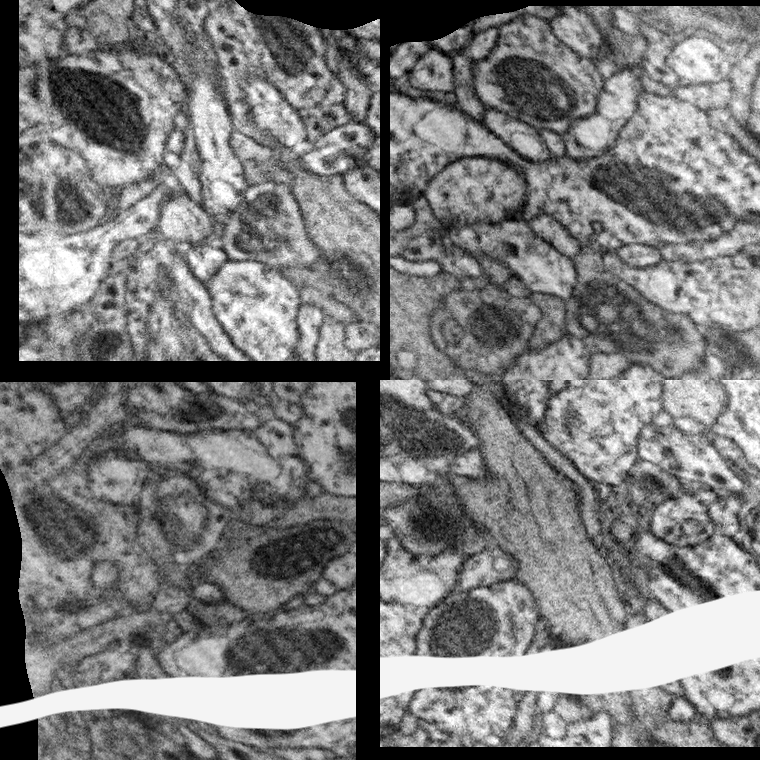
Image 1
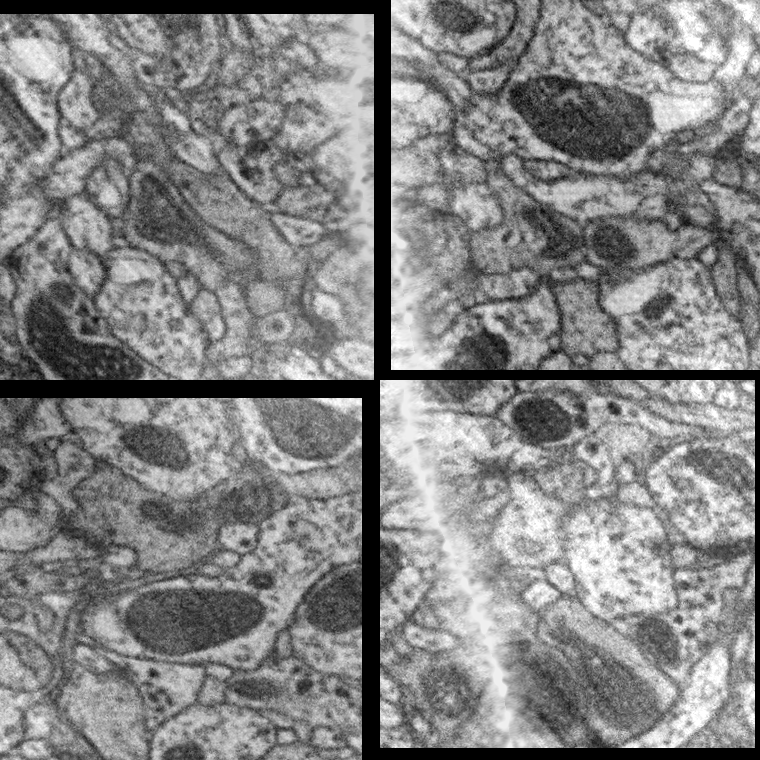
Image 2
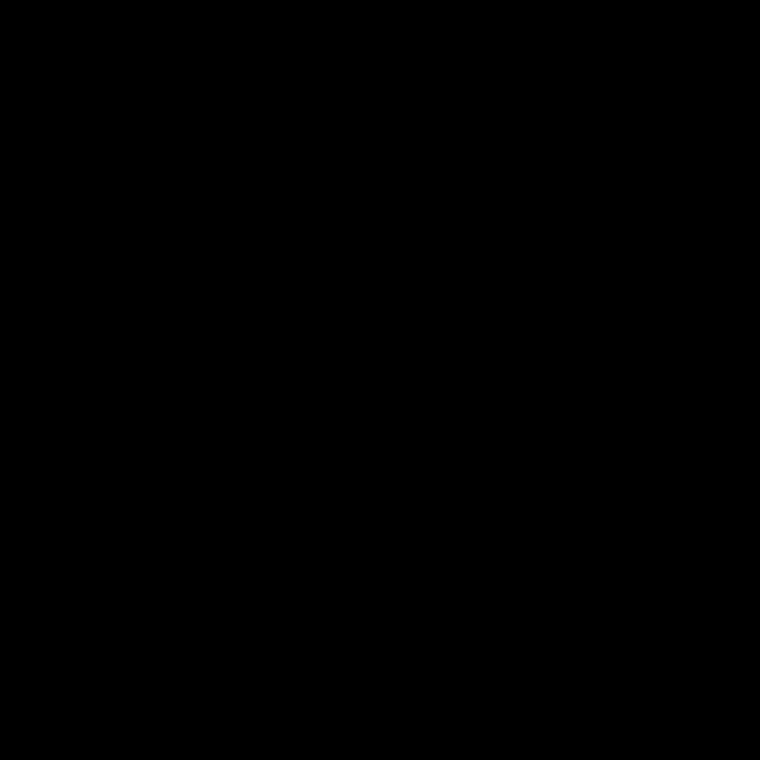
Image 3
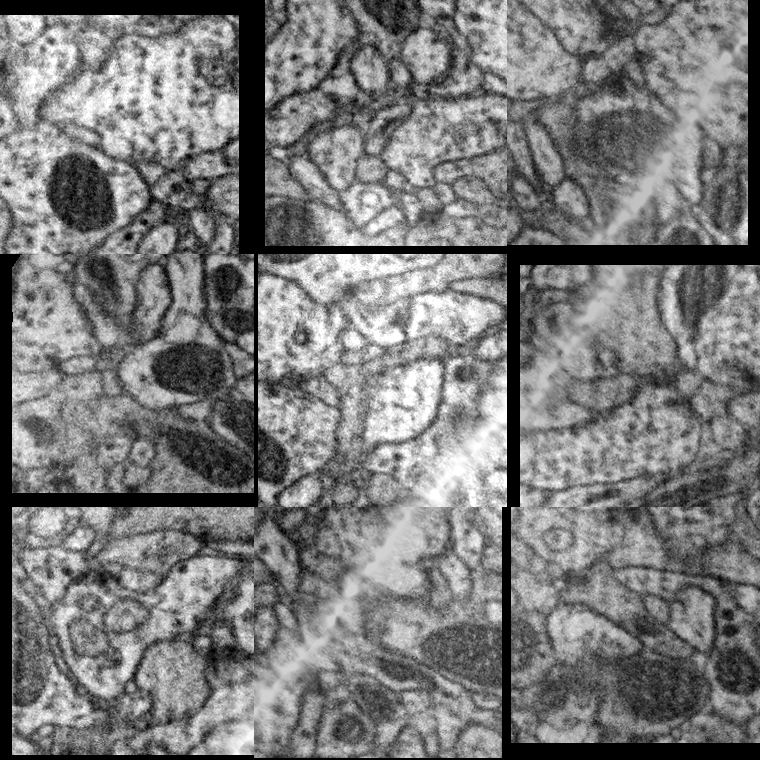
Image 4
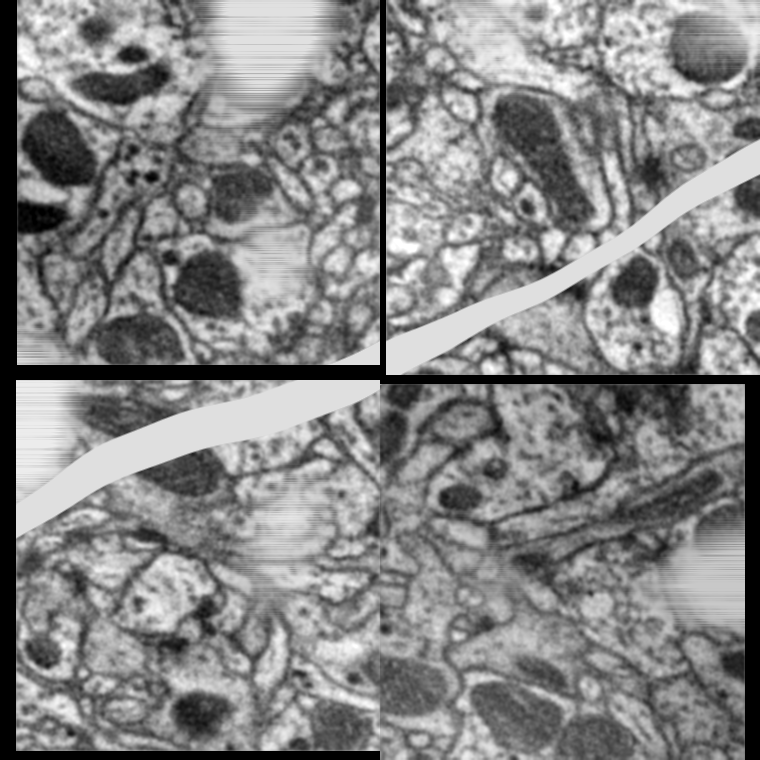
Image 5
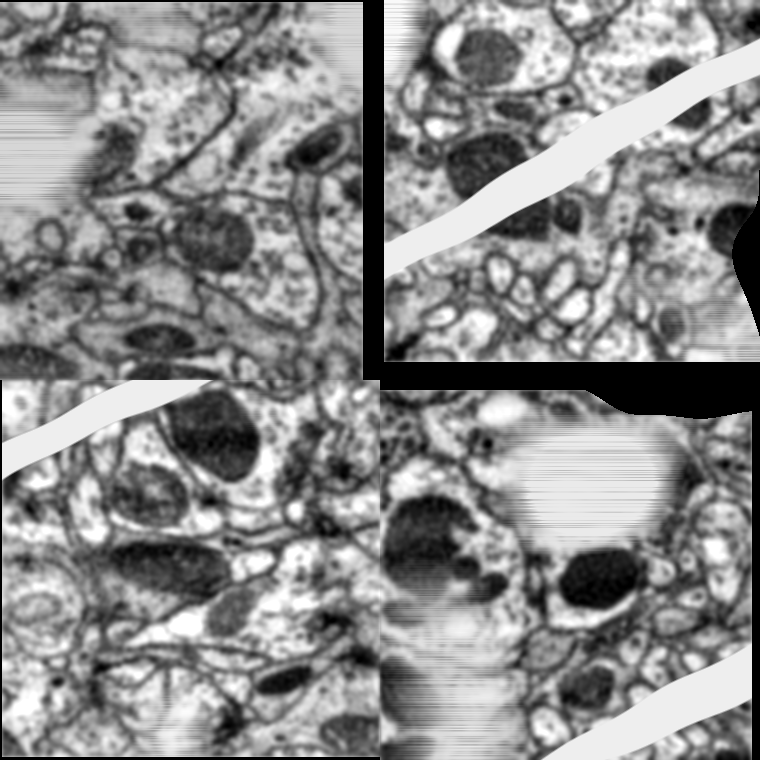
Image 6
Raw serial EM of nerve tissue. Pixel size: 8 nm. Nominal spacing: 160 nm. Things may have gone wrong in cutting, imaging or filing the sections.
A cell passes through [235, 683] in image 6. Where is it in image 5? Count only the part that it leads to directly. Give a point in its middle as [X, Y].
[228, 622]

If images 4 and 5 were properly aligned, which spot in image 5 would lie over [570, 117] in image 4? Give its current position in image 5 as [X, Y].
[531, 101]

